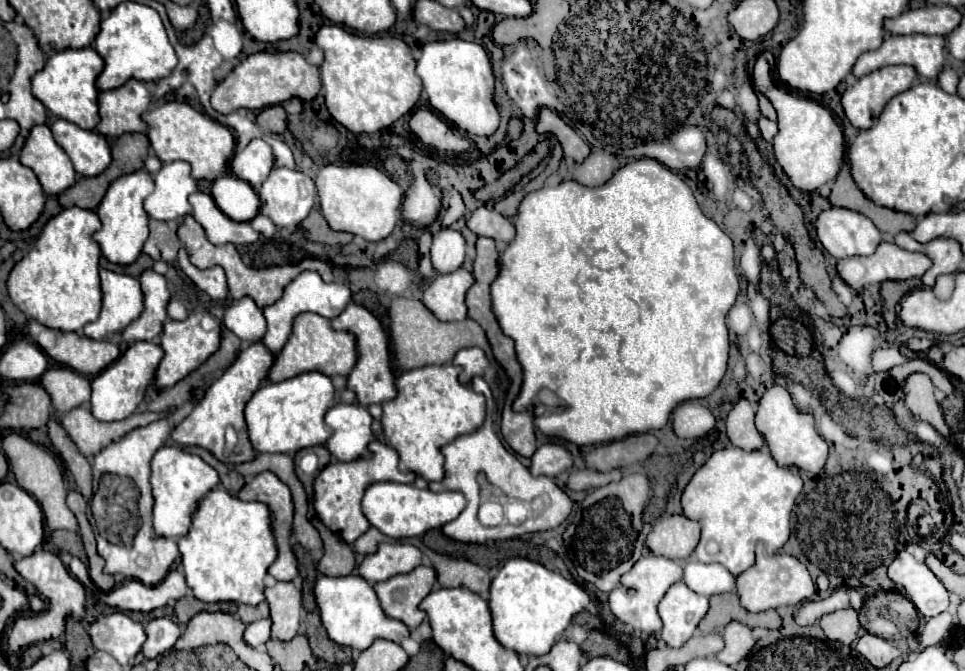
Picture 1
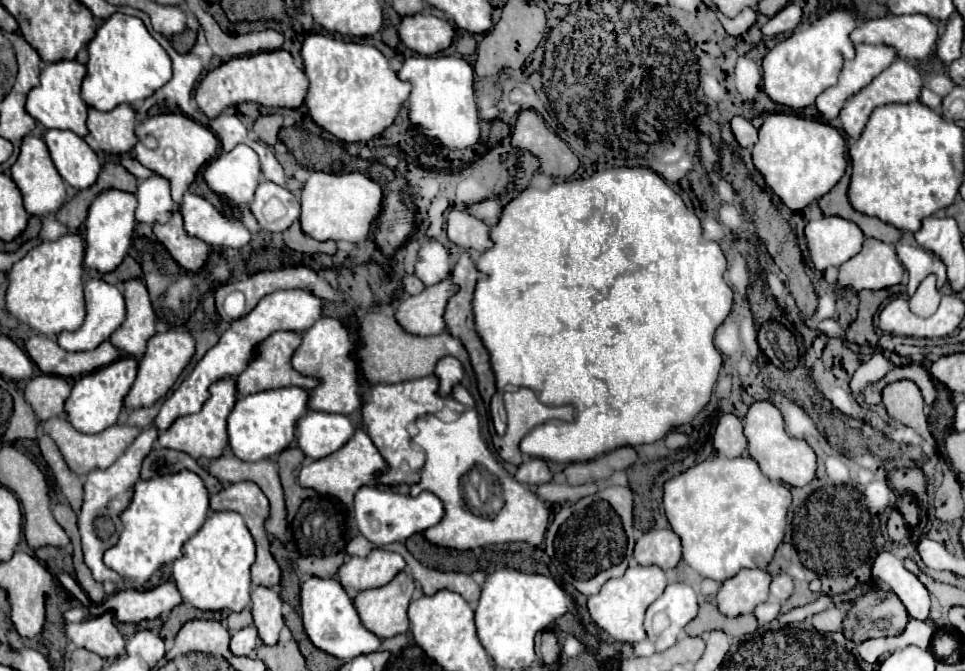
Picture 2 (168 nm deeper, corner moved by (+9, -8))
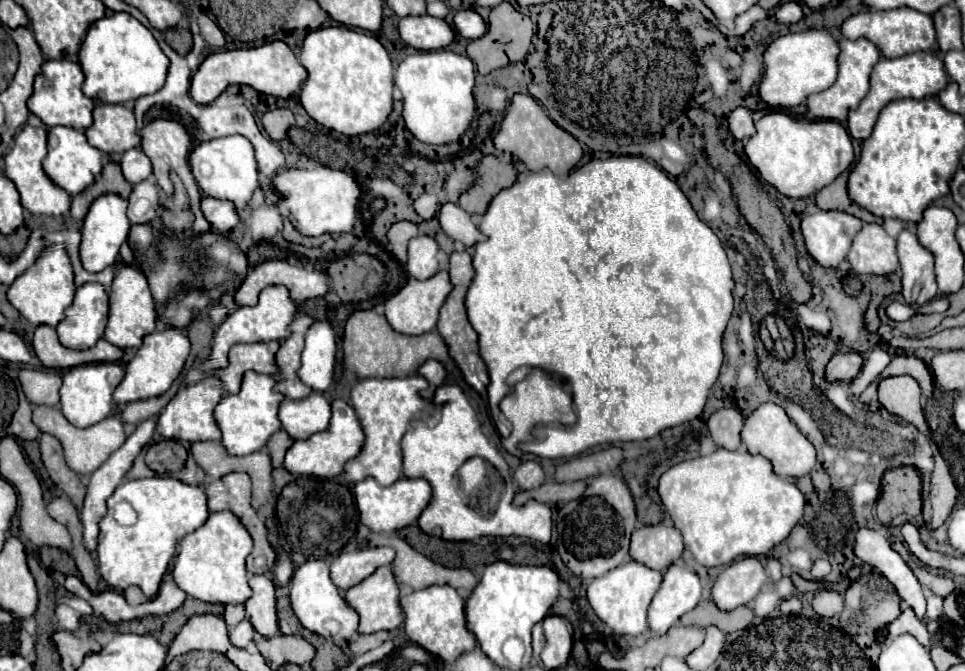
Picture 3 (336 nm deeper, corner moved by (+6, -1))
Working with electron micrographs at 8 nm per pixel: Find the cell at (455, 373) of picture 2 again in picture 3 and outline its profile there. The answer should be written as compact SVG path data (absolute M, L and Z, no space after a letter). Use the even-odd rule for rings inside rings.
M427 360L427 362L419 368L419 374L425 376L427 382L429 382L429 388L423 392L423 398L425 398L425 400L431 400L433 394L435 394L435 390L443 384L443 380L445 380L445 376L447 376L447 370L445 370L445 366L443 366L439 360Z

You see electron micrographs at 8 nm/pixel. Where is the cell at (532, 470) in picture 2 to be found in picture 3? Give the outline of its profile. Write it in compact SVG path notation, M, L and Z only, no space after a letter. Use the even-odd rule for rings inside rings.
M521 462L519 468L513 472L513 478L515 482L519 484L521 490L529 490L529 488L537 488L545 482L545 474L543 474L543 468L539 462Z

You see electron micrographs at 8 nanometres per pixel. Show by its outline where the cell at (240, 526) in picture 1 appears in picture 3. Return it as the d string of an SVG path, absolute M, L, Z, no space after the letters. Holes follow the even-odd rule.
M213 512L207 522L187 534L179 546L173 564L173 578L181 590L203 602L243 604L251 596L245 558L253 548L253 538L233 512Z

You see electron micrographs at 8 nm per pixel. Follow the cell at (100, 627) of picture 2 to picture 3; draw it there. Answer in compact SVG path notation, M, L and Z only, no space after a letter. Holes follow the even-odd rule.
M63 604L55 608L55 620L63 630L69 630L69 632L75 632L75 630L83 628L83 624L79 620L79 614L75 610L71 610L69 606L63 606Z

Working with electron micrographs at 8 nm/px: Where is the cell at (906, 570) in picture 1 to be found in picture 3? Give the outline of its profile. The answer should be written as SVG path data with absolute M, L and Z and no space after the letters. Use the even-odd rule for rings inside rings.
M861 528L855 536L855 556L877 568L897 588L901 600L905 600L915 610L917 618L925 616L923 586L881 532Z

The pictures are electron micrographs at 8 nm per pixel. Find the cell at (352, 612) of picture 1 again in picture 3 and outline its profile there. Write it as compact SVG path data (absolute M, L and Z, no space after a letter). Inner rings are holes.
M309 560L305 564L301 564L293 578L291 578L291 584L289 584L289 598L291 598L291 606L293 606L293 612L295 616L299 618L299 622L323 636L323 638L333 638L335 644L343 644L343 642L349 642L353 640L359 632L359 616L357 612L345 602L345 598L339 594L337 586L331 582L331 576L329 576L329 566L327 562L323 560Z

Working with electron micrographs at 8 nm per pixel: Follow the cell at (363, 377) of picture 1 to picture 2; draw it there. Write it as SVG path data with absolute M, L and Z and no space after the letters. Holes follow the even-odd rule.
M322 317L318 319L306 333L302 333L302 343L292 355L292 367L308 377L314 377L318 385L308 395L308 407L312 411L326 413L342 413L350 415L354 409L362 405L360 385L358 385L358 365L352 359L352 337L342 327L338 319Z

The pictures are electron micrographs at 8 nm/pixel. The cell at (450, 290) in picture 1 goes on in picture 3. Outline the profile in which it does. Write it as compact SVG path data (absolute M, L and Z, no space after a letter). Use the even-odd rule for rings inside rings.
M445 270L437 272L433 278L427 278L427 280L411 278L393 298L389 298L385 302L385 316L387 316L389 324L401 334L409 334L409 336L425 334L437 326L439 310L451 290L453 290L453 284L449 280L449 272L445 272Z

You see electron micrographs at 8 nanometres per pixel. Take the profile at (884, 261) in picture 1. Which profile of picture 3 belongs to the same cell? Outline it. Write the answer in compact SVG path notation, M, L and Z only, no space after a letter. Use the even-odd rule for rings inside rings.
M863 224L861 232L853 238L847 260L859 276L885 276L899 270L895 238L891 238L879 224Z

